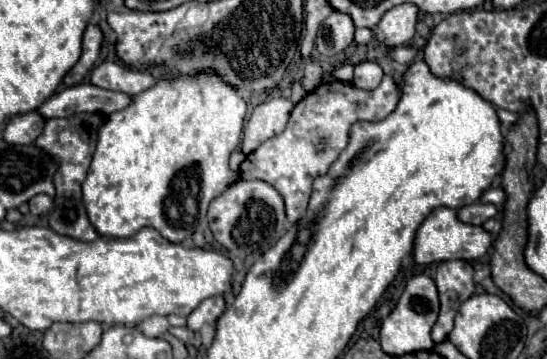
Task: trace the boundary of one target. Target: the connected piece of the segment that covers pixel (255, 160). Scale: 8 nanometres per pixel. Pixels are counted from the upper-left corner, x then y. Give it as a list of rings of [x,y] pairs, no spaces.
[[[385,75],[381,85],[373,91],[355,89],[353,85],[343,81],[319,85],[295,105],[281,135],[267,139],[245,157],[245,161],[241,163],[241,177],[247,177],[247,181],[261,179],[273,185],[285,199],[287,219],[291,223],[297,223],[299,217],[303,217],[303,213],[307,211],[313,179],[325,175],[331,163],[347,147],[351,125],[357,121],[375,123],[385,119],[395,109],[397,101],[397,85],[389,75]]]

